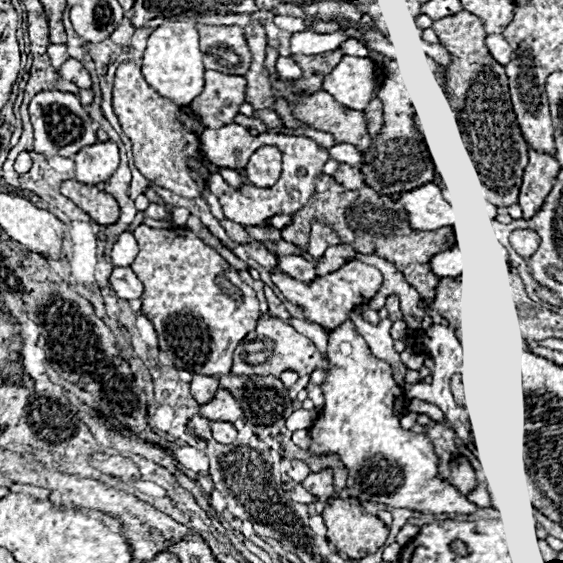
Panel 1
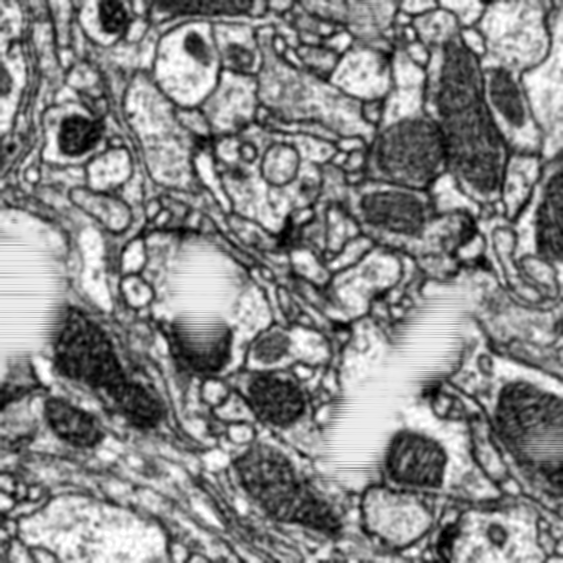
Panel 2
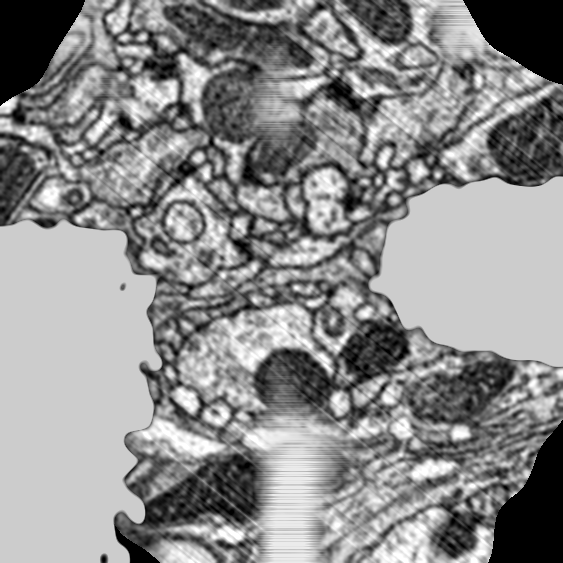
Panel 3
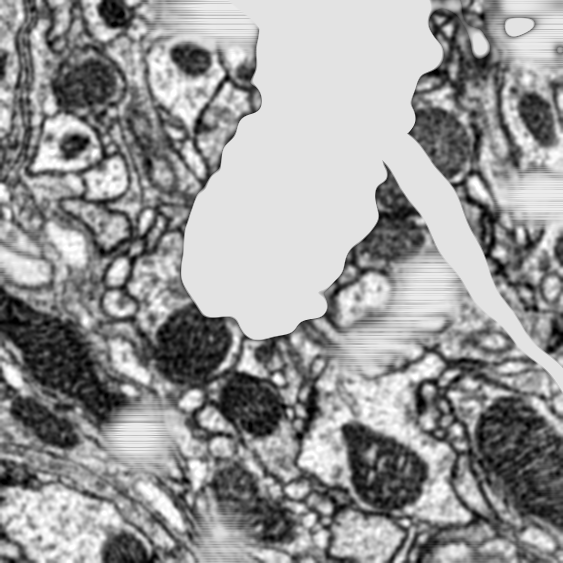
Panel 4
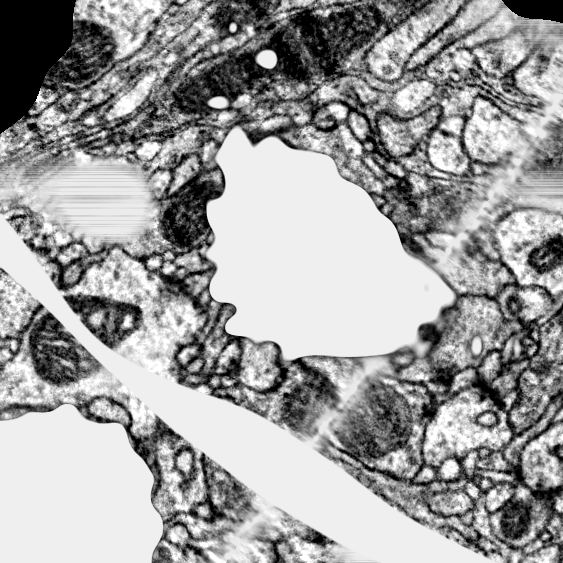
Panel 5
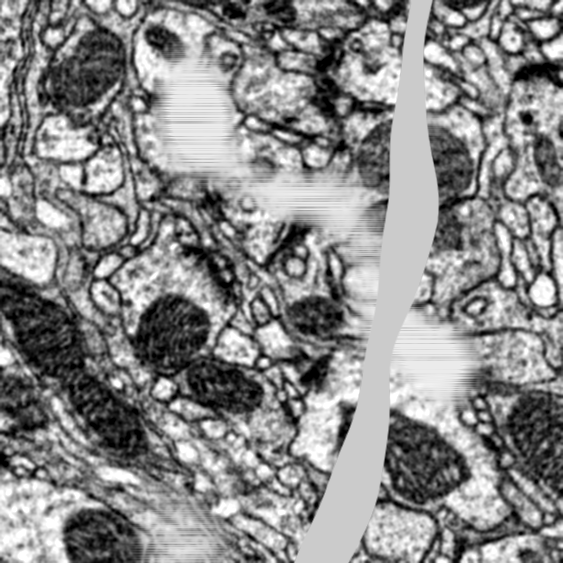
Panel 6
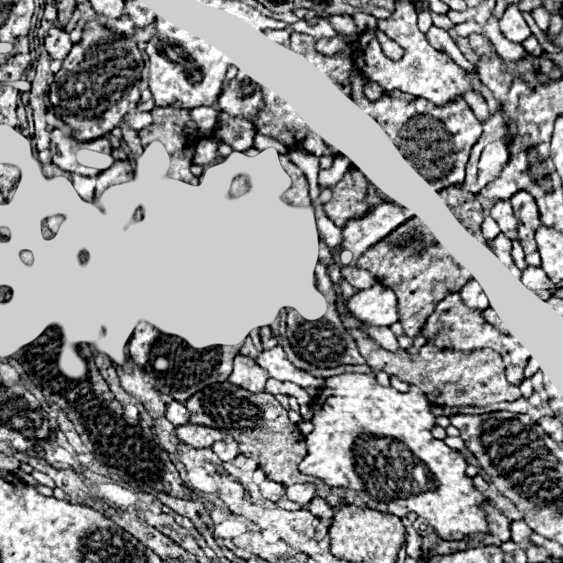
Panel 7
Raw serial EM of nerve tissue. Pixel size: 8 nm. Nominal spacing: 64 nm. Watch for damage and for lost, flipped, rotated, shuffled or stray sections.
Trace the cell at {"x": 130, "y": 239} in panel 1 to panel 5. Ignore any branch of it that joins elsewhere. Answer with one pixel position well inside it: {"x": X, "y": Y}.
{"x": 358, "y": 125}

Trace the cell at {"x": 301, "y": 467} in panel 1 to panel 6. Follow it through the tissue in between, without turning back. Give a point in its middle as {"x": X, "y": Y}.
{"x": 291, "y": 476}

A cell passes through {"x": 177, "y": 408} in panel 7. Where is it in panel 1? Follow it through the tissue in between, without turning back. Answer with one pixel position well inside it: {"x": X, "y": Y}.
{"x": 204, "y": 387}

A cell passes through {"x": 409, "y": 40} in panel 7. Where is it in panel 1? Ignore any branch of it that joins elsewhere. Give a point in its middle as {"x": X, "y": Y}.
{"x": 353, "y": 82}

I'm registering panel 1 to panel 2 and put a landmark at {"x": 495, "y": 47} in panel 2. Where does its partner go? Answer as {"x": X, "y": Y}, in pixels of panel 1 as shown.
{"x": 524, "y": 54}

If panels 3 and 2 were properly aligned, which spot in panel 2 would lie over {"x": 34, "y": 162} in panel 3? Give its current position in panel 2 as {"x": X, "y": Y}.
{"x": 254, "y": 8}

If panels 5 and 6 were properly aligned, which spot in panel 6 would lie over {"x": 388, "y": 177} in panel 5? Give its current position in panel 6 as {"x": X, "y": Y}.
{"x": 152, "y": 217}

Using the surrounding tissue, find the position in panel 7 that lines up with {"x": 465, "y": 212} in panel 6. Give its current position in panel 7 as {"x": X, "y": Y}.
{"x": 451, "y": 201}

